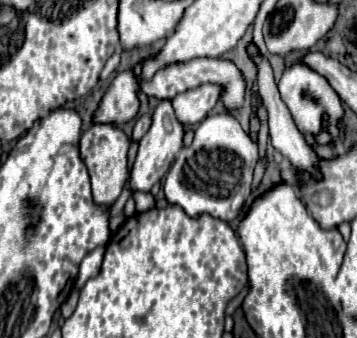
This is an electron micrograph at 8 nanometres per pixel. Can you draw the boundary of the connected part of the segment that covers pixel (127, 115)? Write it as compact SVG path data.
M132 70L120 72L104 94L98 112L94 114L94 122L112 122L122 126L132 120L138 112L138 84Z

